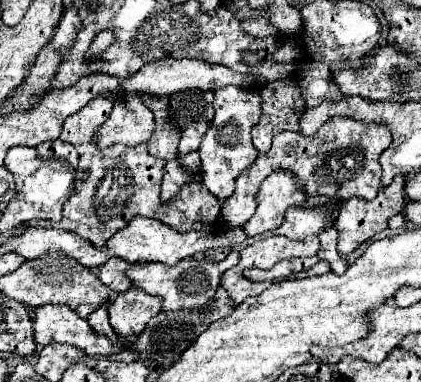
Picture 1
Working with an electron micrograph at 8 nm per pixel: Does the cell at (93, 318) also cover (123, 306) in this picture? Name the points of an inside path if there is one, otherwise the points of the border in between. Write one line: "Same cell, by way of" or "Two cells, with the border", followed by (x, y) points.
Two cells, with the border (110, 303), (110, 306), (108, 307), (110, 325), (112, 326), (112, 329), (114, 329), (114, 333), (117, 336)

